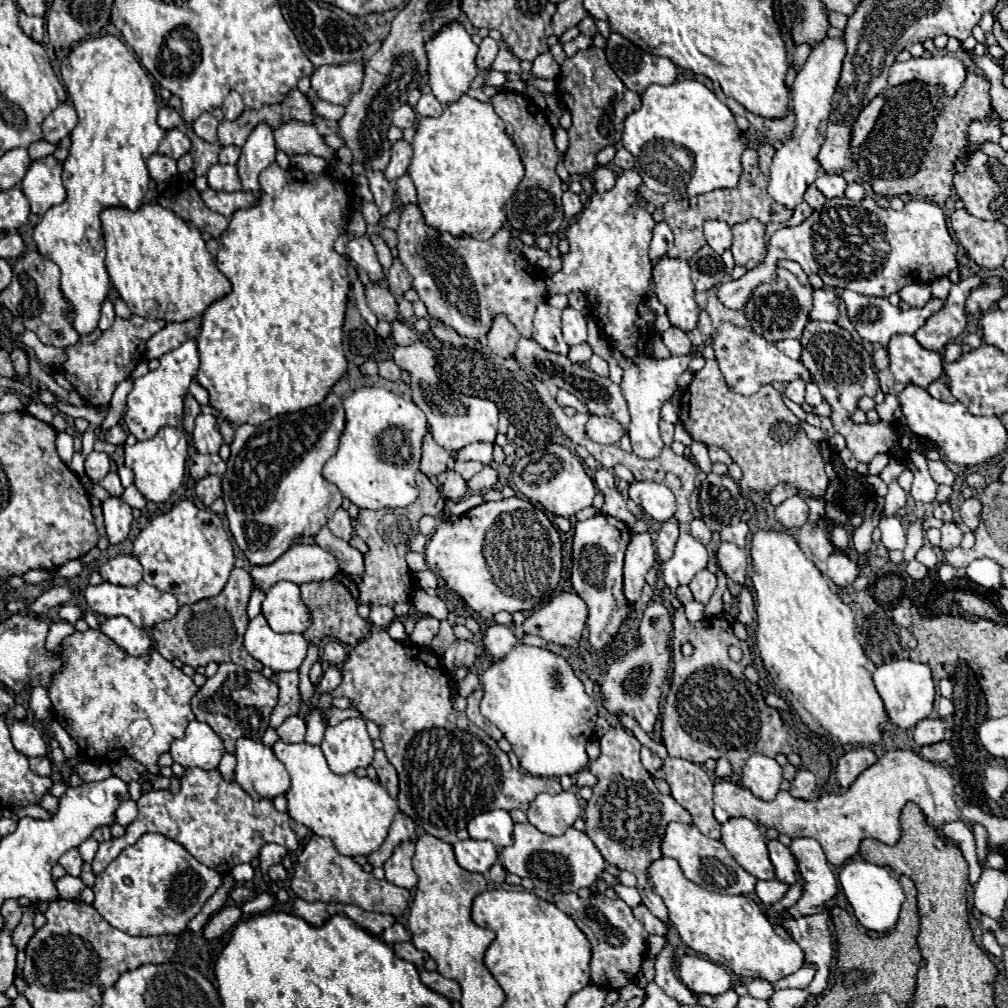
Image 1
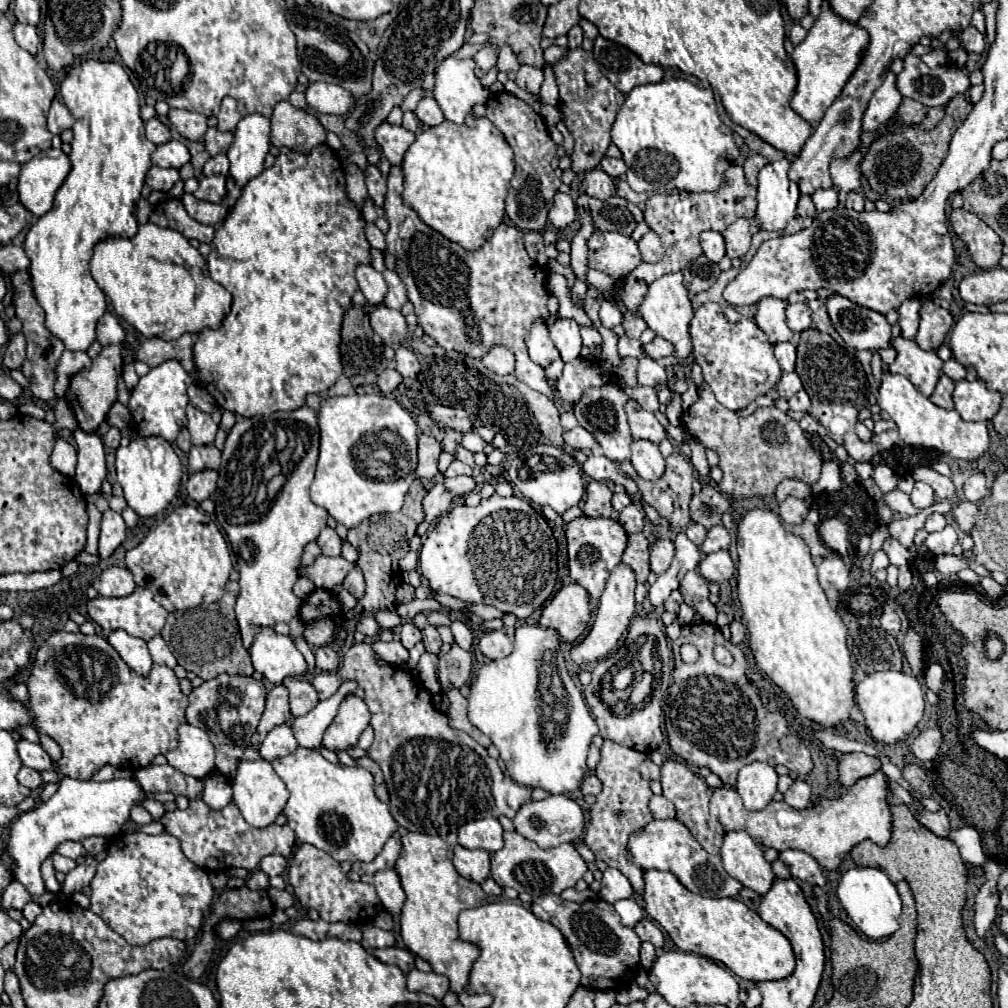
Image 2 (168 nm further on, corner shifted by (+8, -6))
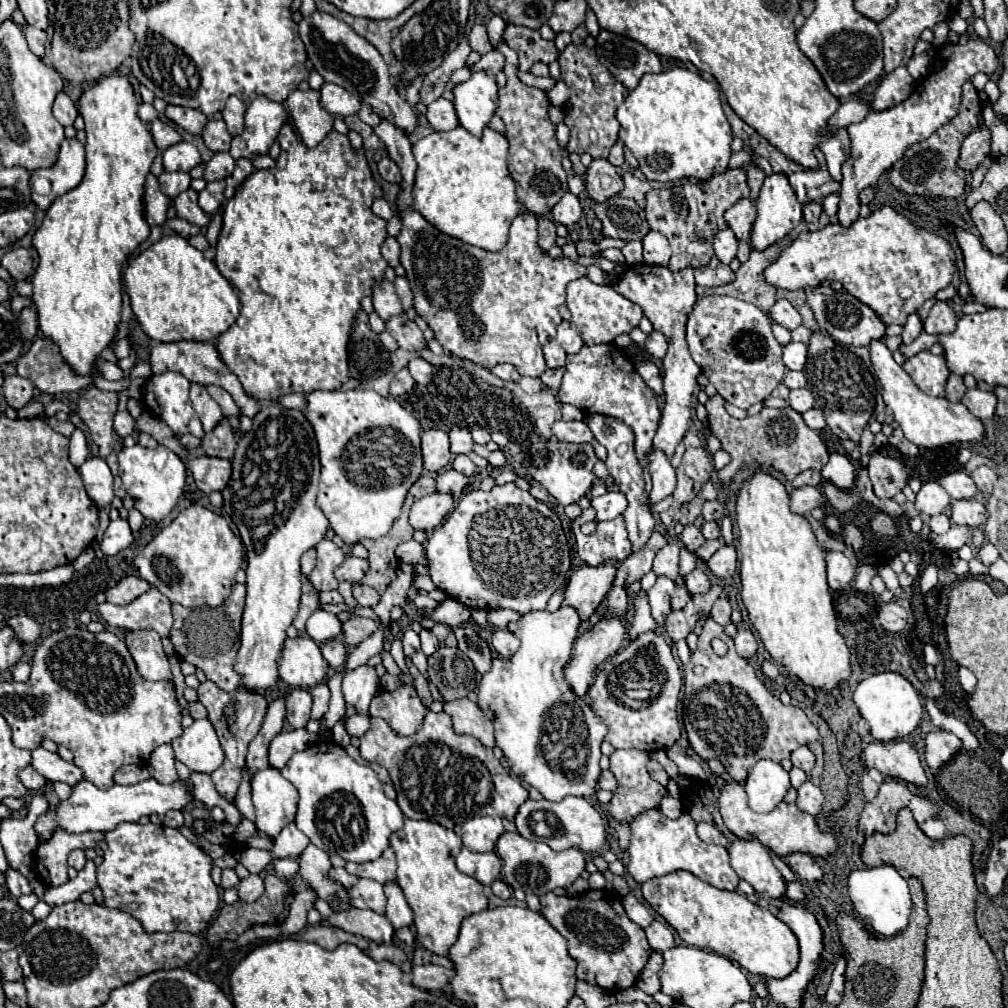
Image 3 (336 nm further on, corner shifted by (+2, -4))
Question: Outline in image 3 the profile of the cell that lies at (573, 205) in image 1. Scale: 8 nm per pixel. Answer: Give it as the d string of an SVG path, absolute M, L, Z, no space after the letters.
M568 191L568 193L554 205L554 209L552 209L554 221L556 221L556 223L562 223L562 225L566 225L566 227L578 223L580 215L582 215L580 201L578 201L578 197L572 195L570 191Z

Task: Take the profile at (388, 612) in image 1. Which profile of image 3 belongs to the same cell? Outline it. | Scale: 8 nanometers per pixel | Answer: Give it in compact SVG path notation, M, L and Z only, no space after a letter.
M352 617L344 623L344 639L348 645L358 645L376 631L376 621L364 617Z

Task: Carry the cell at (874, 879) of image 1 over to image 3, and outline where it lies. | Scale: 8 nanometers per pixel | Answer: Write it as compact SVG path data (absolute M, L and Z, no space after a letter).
M880 865L880 867L870 867L870 869L860 869L852 871L848 877L848 895L862 917L864 923L872 925L872 929L884 937L892 937L906 929L912 901L910 901L910 891L906 881L900 877L900 873L890 867L890 865Z

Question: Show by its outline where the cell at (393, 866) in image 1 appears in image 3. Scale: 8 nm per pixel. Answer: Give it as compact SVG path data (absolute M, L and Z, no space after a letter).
M388 881L384 885L384 893L386 893L386 899L388 899L388 905L386 905L386 917L388 921L394 925L394 929L400 929L400 927L408 927L412 925L412 909L400 889L400 885L396 881Z

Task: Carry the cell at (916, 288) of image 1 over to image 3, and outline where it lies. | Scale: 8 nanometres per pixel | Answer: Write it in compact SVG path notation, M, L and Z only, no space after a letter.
M918 311L910 313L906 325L904 325L904 331L902 331L902 343L912 343L918 335L922 333L922 319L918 315Z

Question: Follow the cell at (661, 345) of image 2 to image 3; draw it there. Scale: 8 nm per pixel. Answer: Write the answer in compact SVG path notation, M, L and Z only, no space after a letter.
M652 331L652 333L648 333L648 337L646 337L646 343L644 343L644 349L656 359L656 361L660 361L660 359L664 359L664 355L666 355L666 351L668 351L668 343L666 343L666 337L662 335L662 333L658 333L658 331Z

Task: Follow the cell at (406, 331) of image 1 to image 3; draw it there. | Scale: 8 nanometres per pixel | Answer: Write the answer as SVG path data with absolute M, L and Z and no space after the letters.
M414 357L414 359L408 363L408 369L410 369L410 373L412 373L414 381L424 383L424 385L426 385L428 381L432 381L434 367L432 367L426 359L422 359L422 357Z

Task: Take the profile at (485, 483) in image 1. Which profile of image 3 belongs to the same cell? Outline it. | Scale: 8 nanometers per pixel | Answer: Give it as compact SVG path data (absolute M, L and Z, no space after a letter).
M446 469L446 471L440 471L436 475L436 489L438 491L444 491L444 493L452 493L452 495L462 495L464 489L468 485L468 477L464 477L462 473L454 471L454 469Z

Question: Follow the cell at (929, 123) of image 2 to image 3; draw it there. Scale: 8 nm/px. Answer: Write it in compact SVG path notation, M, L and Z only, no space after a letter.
M970 39L964 45L946 45L942 49L942 57L944 63L940 67L934 67L928 77L918 83L918 89L910 95L910 99L888 111L872 109L862 123L854 123L848 127L850 155L842 165L842 201L838 209L838 221L842 225L850 225L854 219L858 219L858 193L862 189L876 185L878 177L888 171L912 143L928 139L938 127L948 123L958 113L962 85L970 81L978 71L990 75L998 67L996 53L980 39Z

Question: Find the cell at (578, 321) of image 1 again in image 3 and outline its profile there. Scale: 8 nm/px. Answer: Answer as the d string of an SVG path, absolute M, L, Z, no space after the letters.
M562 321L558 325L556 339L564 347L564 351L570 353L570 355L578 353L582 349L582 345L584 345L584 341L582 341L582 337L580 337L580 333L578 333L578 329L576 329L576 325L572 321Z

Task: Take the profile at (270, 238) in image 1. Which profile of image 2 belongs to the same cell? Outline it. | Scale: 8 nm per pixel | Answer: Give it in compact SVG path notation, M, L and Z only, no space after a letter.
M326 145L314 147L310 153L298 153L294 149L282 147L280 155L276 157L276 163L272 169L264 169L260 175L252 177L244 187L242 195L234 203L234 207L228 211L222 227L216 231L212 243L210 243L210 255L208 255L208 273L214 281L224 285L232 297L232 311L226 315L224 325L220 329L204 329L198 333L196 345L194 345L194 363L196 363L196 381L208 389L208 393L216 399L218 407L230 409L236 415L242 417L254 417L254 415L270 415L276 411L294 411L304 405L304 399L308 393L324 393L328 391L336 379L342 375L342 361L340 361L340 325L342 317L352 303L352 295L358 289L355 271L362 263L372 263L370 257L370 243L364 235L366 221L362 217L362 211L350 201L346 191L346 177L344 167L338 155Z

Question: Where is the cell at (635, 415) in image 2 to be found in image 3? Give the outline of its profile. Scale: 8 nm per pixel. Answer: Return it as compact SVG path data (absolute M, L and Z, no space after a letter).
M584 345L580 353L568 355L566 359L566 373L562 385L558 389L558 397L562 403L576 405L584 413L602 413L624 421L636 435L636 455L644 469L646 504L650 505L649 493L652 480L646 471L646 451L652 447L652 439L656 435L660 423L660 409L656 403L654 391L642 381L634 363L624 355L624 351L616 345Z

